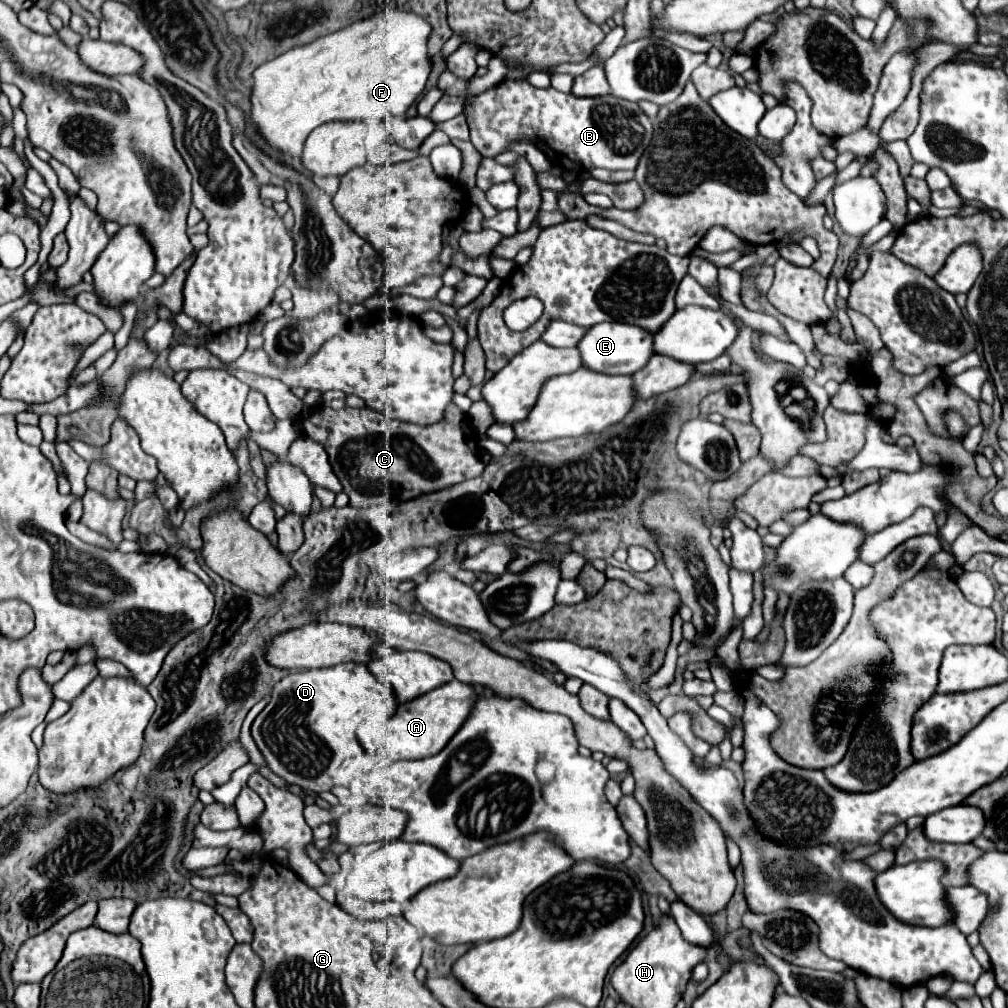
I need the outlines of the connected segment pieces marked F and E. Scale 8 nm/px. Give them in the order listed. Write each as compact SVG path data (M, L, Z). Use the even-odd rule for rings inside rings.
M385 8L369 18L345 26L333 34L321 36L309 44L291 48L289 52L265 62L255 70L253 94L251 94L251 120L261 134L275 148L299 156L303 142L311 130L331 120L385 120L387 116L403 116L415 98L423 92L431 72L431 60L427 54L427 40L431 36L431 24L425 16L405 12L399 8Z
M617 322L595 324L593 328L587 330L587 334L583 336L577 348L581 352L583 366L603 374L633 374L641 370L649 362L649 358L655 354L653 332L645 328L637 328L633 324L617 324Z

